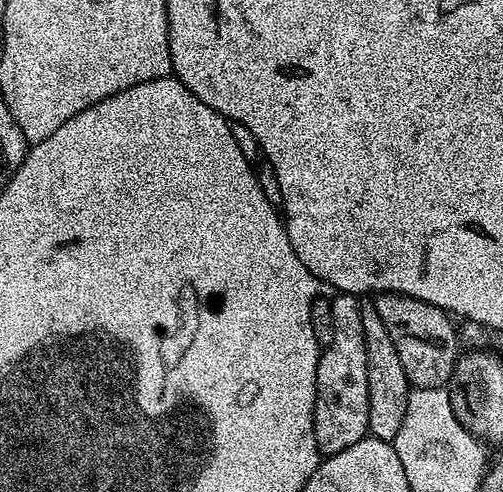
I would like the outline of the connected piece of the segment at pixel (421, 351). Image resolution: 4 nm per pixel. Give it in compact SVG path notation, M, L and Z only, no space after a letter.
M378 293L375 304L379 319L383 319L383 327L387 327L387 335L391 335L391 343L395 343L395 351L399 351L399 359L403 363L403 371L407 371L410 386L415 389L440 389L448 386L453 380L453 371L459 356L454 318L431 303L423 303L402 293Z

